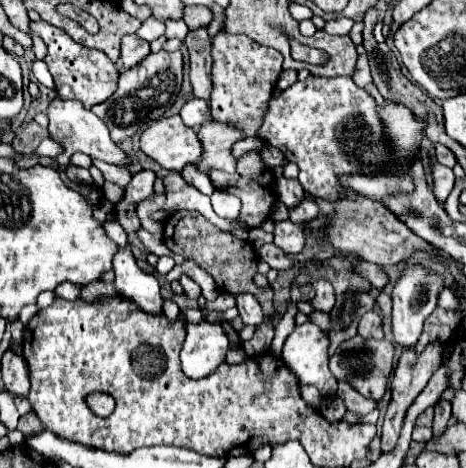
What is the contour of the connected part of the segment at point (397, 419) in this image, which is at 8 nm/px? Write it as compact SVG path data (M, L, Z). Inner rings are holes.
M431 344L423 350L423 354L417 356L415 350L403 350L401 358L399 358L399 364L397 364L397 370L395 370L395 376L391 380L391 392L393 392L393 398L391 398L391 404L389 404L389 410L385 414L385 422L383 422L383 434L381 434L381 452L391 452L395 450L397 446L397 440L399 440L399 434L401 434L401 428L403 428L403 420L405 420L405 414L411 406L411 402L419 396L419 390L423 390L423 386L429 382L431 374L439 368L439 358L441 358L441 348L439 344Z

